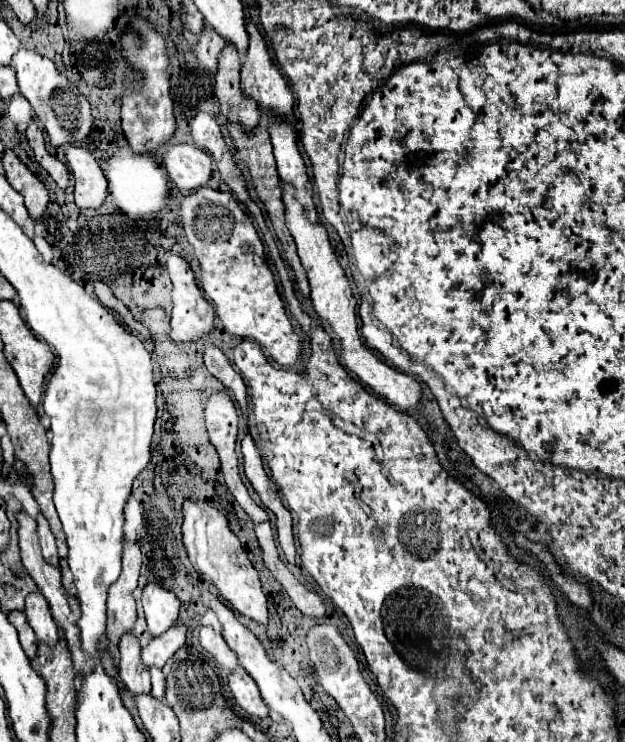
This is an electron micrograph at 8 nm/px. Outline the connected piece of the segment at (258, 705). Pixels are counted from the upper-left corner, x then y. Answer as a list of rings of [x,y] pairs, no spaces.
[[[238,666],[232,676],[230,676],[230,690],[236,698],[236,702],[252,716],[258,716],[258,718],[266,718],[268,716],[268,706],[264,704],[260,692],[258,692],[258,686],[256,682],[252,680],[252,676],[242,668]]]

